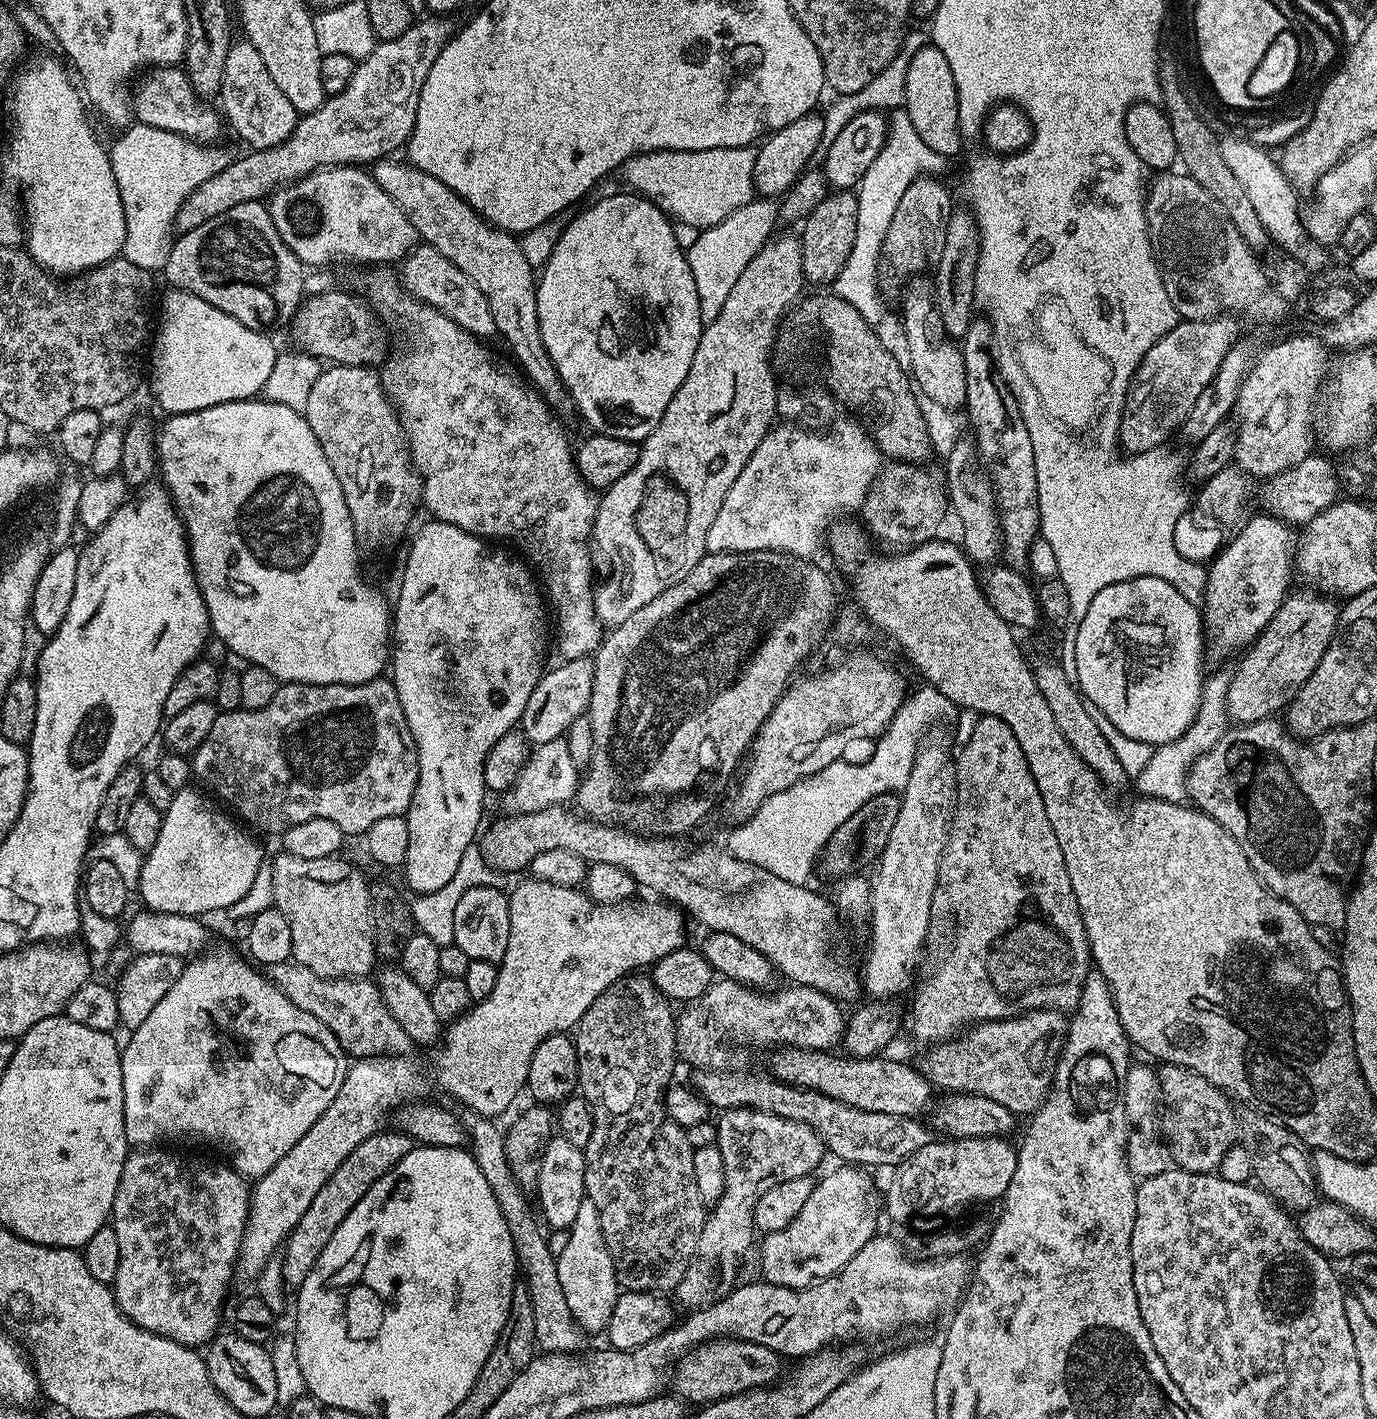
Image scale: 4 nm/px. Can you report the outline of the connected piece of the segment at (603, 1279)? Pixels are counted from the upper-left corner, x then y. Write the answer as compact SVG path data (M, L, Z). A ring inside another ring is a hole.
M585 1198L582 1206L578 1206L578 1218L574 1218L568 1232L567 1245L563 1247L562 1254L556 1257L558 1282L562 1282L562 1294L566 1294L566 1306L570 1306L572 1319L585 1333L603 1333L614 1310L618 1285L614 1262L610 1258L610 1250L606 1250L594 1202Z

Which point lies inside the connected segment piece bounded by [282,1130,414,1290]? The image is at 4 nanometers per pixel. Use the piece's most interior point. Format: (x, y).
(369, 1160)

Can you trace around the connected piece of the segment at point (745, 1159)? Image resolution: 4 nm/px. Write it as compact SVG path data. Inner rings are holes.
M750 1107L731 1108L721 1111L719 1116L714 1146L722 1154L724 1193L705 1215L698 1246L694 1246L694 1258L690 1258L682 1282L674 1289L675 1299L678 1304L680 1299L684 1310L705 1308L732 1291L737 1283L740 1255L751 1246L754 1237L752 1215L758 1198L762 1198L770 1186L790 1182L790 1178L812 1176L820 1159L826 1156L825 1143L810 1124L788 1121Z

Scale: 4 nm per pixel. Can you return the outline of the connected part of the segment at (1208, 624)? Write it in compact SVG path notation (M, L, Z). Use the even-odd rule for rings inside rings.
M1253 515L1207 565L1202 623L1206 648L1211 655L1213 652L1216 656L1228 656L1231 652L1247 649L1266 622L1274 618L1278 606L1282 606L1290 592L1288 575L1291 577L1294 572L1294 552L1290 547L1294 540L1292 532L1293 529L1277 516Z

